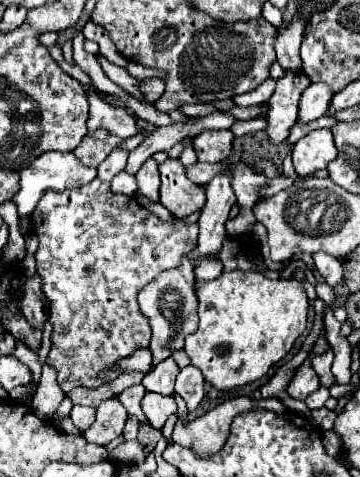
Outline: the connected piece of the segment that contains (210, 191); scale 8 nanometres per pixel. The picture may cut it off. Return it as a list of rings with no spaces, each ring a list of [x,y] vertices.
[[[224,172],[224,174],[218,174],[214,176],[208,184],[206,184],[206,204],[200,212],[200,218],[198,218],[198,228],[200,228],[200,236],[198,236],[198,246],[188,254],[188,260],[194,264],[194,276],[196,276],[196,290],[218,278],[222,274],[222,262],[218,260],[218,252],[222,250],[222,244],[226,240],[226,220],[228,220],[228,214],[230,214],[230,208],[236,204],[236,196],[234,196],[234,190],[230,186],[230,176]]]

